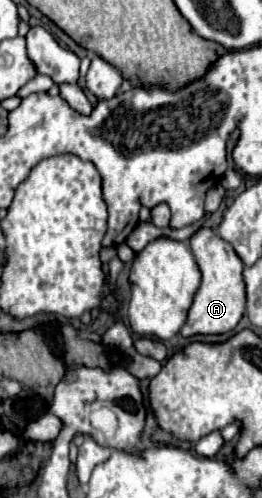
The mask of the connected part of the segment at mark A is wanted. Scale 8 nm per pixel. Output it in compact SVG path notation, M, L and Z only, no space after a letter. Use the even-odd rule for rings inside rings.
M202 227L202 229L194 231L192 237L188 239L188 243L190 243L190 249L202 271L202 283L194 295L192 307L188 311L188 319L180 333L184 337L198 335L198 333L200 335L226 333L226 331L234 329L236 323L240 321L240 317L244 315L244 307L246 307L246 291L244 291L244 281L242 281L244 265L242 265L240 257L236 255L234 247L230 247L230 243L226 243L210 227Z

